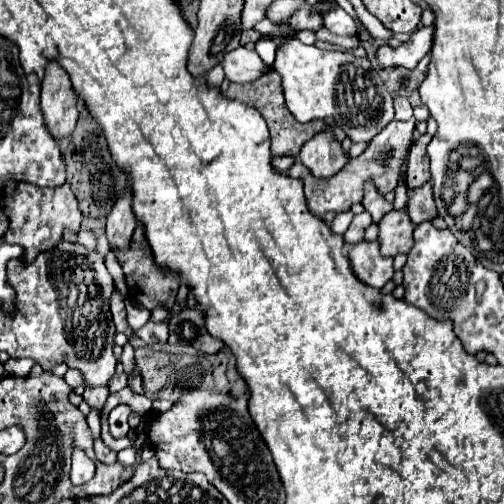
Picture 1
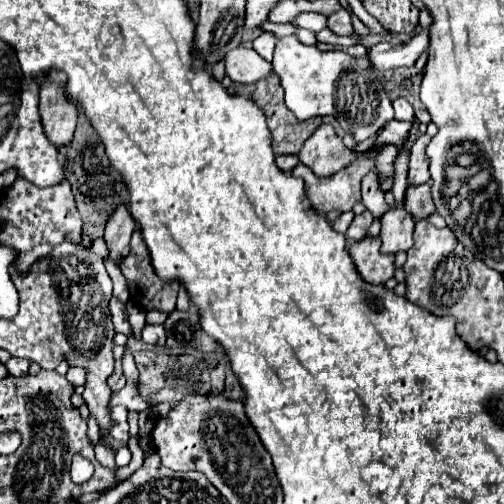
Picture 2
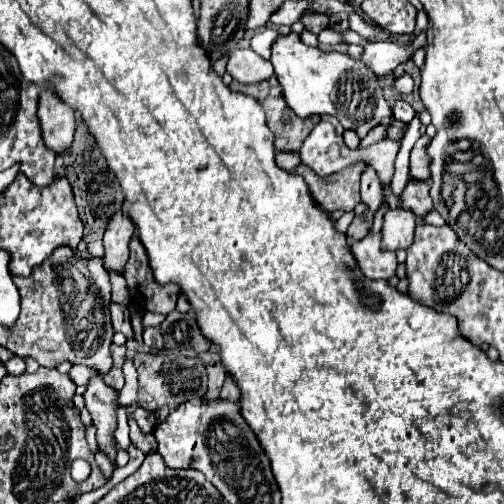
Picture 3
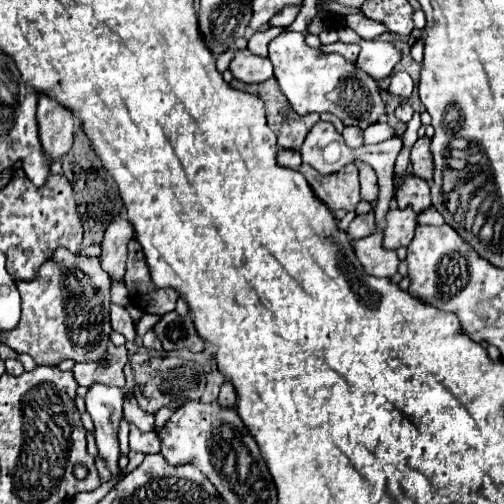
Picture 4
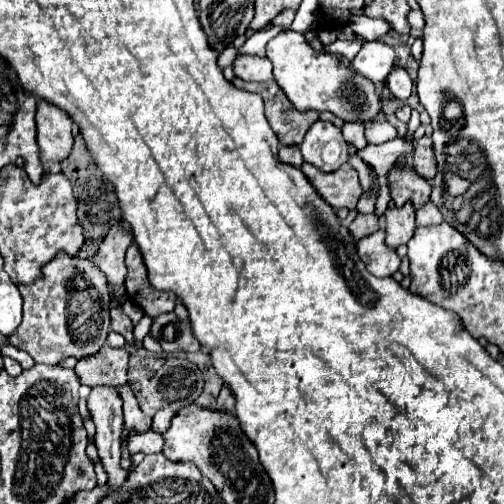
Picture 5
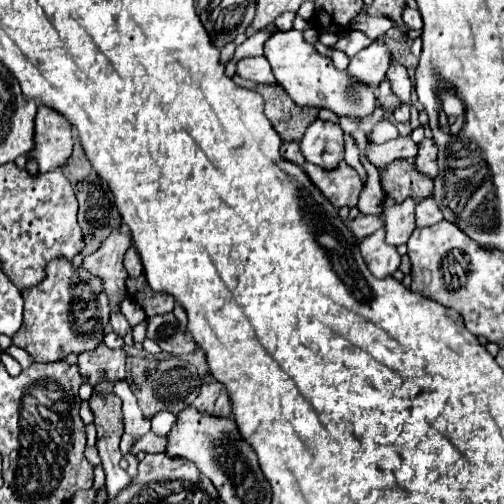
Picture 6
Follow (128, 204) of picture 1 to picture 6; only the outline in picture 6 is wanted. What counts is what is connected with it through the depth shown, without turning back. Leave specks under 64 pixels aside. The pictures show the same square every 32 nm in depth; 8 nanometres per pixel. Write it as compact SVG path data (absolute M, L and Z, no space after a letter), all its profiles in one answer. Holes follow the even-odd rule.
M112 232L94 254L84 258L84 268L88 268L90 272L98 274L104 280L104 292L110 298L112 310L120 310L120 300L126 298L124 296L126 294L126 268L124 268L122 260L124 260L124 254L130 246L132 246L132 238L128 232Z

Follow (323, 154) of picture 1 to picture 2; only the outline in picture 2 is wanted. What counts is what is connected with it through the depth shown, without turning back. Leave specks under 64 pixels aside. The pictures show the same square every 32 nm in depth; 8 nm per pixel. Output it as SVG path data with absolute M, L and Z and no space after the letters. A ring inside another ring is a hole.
M322 124L302 146L298 158L306 164L316 176L326 178L340 172L348 166L359 154L344 148L342 138L336 136L330 124Z

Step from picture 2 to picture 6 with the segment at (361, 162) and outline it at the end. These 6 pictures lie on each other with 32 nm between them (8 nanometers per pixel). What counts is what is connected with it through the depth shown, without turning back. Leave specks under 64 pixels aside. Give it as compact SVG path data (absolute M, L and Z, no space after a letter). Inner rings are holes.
M310 162L302 164L304 172L316 184L316 188L324 194L324 198L334 206L334 208L354 208L358 202L358 196L362 192L362 182L352 166L342 162L336 170L322 170Z

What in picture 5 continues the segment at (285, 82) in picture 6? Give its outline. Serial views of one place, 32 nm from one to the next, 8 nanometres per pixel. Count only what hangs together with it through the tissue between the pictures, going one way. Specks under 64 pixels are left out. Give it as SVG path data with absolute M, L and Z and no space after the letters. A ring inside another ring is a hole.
M280 32L276 38L268 42L266 56L274 66L274 78L278 86L284 90L284 94L298 112L328 110L344 122L362 124L374 120L382 112L382 100L376 92L376 86L372 86L372 80L364 80L364 76L352 72L350 66L342 66L336 54L324 54L314 50L300 32Z

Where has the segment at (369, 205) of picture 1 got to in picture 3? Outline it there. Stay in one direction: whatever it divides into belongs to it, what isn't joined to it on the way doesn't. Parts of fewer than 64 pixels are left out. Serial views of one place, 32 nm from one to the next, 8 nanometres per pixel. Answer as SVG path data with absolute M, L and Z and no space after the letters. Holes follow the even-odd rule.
M366 168L362 174L362 202L368 206L368 210L378 212L382 208L382 186L374 172L374 168Z

